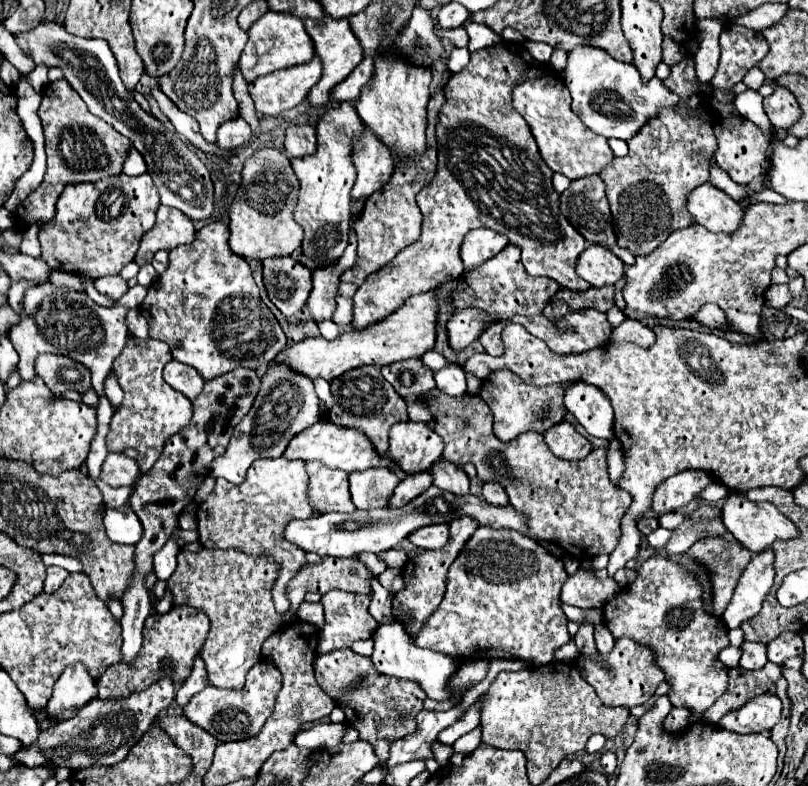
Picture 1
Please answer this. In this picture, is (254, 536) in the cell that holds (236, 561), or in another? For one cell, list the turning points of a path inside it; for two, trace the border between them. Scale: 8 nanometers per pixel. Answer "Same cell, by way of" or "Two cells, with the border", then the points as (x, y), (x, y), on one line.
Two cells, with the border (204, 548), (207, 548), (207, 550), (234, 549), (235, 551), (243, 552), (246, 556), (268, 557), (275, 560), (275, 563), (279, 565), (279, 570)

